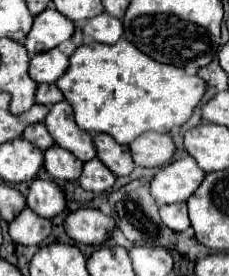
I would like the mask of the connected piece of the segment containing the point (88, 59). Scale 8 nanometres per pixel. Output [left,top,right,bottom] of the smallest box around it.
[55,38,205,144]

